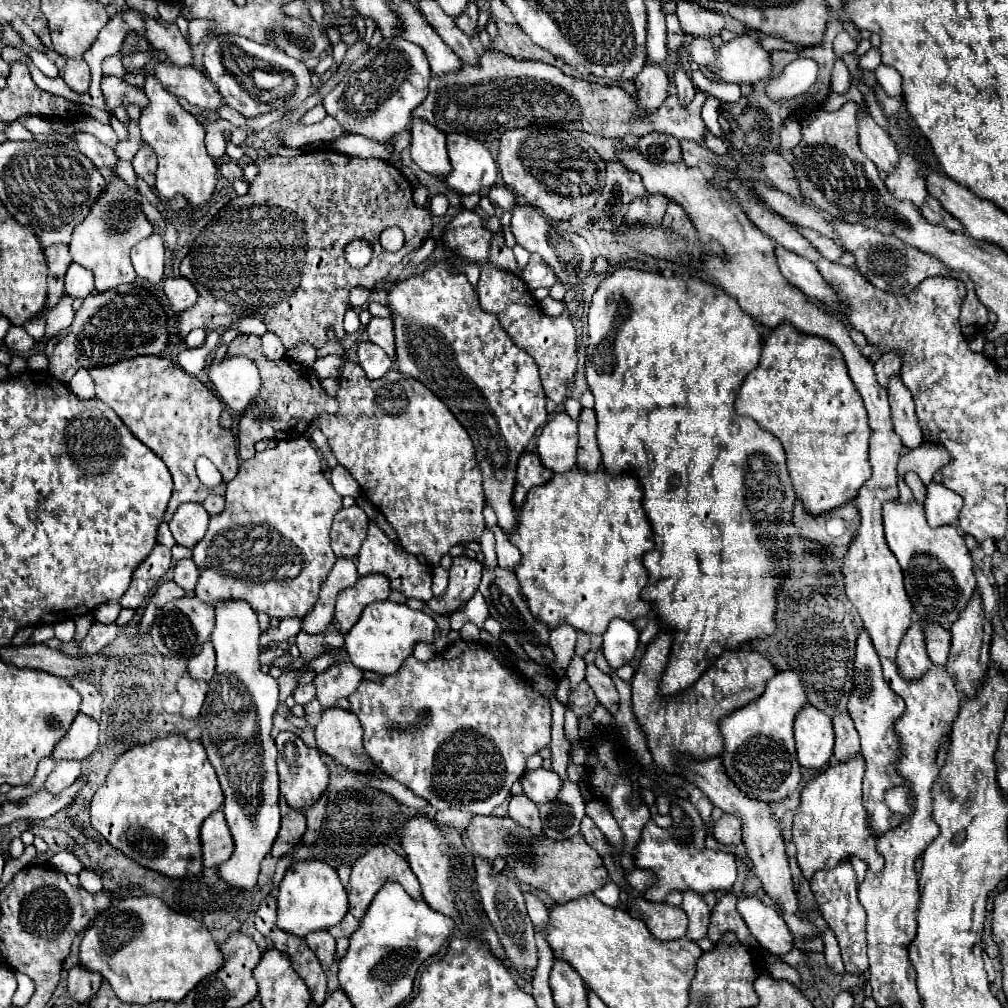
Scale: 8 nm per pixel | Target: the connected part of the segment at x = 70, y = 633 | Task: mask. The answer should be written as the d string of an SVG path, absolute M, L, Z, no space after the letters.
M66 619L62 623L56 623L54 631L56 631L56 637L60 641L72 641L72 637L74 637L74 621Z

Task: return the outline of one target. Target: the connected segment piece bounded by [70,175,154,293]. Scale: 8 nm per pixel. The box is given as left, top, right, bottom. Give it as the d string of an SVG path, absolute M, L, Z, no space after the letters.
M112 175L106 189L98 195L88 217L74 227L70 241L70 255L74 263L90 269L96 279L96 291L108 291L120 283L132 283L136 279L134 267L130 263L130 249L144 237L152 235L154 225L144 215L138 189L124 183L122 177Z

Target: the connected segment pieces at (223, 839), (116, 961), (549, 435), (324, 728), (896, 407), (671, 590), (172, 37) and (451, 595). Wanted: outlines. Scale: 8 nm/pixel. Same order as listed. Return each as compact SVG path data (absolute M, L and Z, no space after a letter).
M222 809L214 811L202 823L200 841L202 841L202 853L204 853L204 867L216 867L228 861L228 857L234 851L234 839L226 825Z
M128 897L114 901L114 905L100 917L100 923L94 923L84 931L80 943L80 965L84 965L88 971L100 973L112 985L116 997L124 1003L148 1005L160 999L180 1001L206 975L218 971L220 963L220 945L214 941L214 937L200 927L196 919L172 911L156 897Z
M560 411L554 415L552 421L548 421L538 437L538 455L544 467L550 467L554 473L570 471L576 465L576 451L578 451L578 421L572 419L566 411Z
M340 707L324 709L320 723L316 725L318 749L330 755L352 771L372 771L372 761L364 755L362 727L356 715Z
M892 375L888 379L888 395L890 395L894 431L900 435L902 443L908 449L916 449L922 443L922 431L918 427L918 419L914 413L912 393L900 381L900 375Z
M620 267L614 273L606 275L600 287L596 289L592 303L590 303L590 311L588 311L588 335L590 335L590 345L586 351L588 353L586 355L586 379L596 397L594 409L598 415L598 447L602 451L602 465L612 475L630 471L632 475L640 479L644 487L642 507L652 525L656 547L644 555L644 567L650 573L650 581L648 581L648 587L644 587L642 597L652 601L656 607L656 617L668 623L668 627L676 631L660 691L662 695L680 693L686 687L690 687L714 663L714 659L718 659L726 649L734 649L750 639L772 635L776 631L776 623L774 623L776 603L774 601L776 601L776 591L780 589L784 575L790 571L788 563L784 561L784 555L786 555L786 539L792 533L790 515L792 515L796 495L794 495L794 489L788 477L786 455L784 455L784 449L780 447L780 441L772 437L768 431L760 429L754 419L736 415L736 409L734 409L734 399L736 399L736 393L740 391L744 377L760 363L764 339L758 331L758 321L752 315L744 313L738 301L730 297L728 293L724 293L722 287L704 283L690 275L664 277L662 273L638 271L630 267Z
M140 15L144 21L144 37L152 49L166 53L174 65L196 65L192 63L192 47L186 43L176 25L158 25L150 15Z
M454 557L450 567L450 583L442 597L432 597L426 605L434 613L452 613L456 603L466 603L478 589L482 575L482 565L468 557Z

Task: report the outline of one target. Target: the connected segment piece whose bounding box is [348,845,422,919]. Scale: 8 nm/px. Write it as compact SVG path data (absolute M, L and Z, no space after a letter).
M374 845L366 855L358 857L356 863L352 865L352 875L350 875L350 891L348 891L348 899L350 899L350 913L356 917L356 919L362 919L368 905L372 903L376 891L380 885L384 885L386 879L396 879L412 897L422 897L420 893L420 883L416 879L416 875L412 873L408 861L398 855L396 851L392 851L388 845Z

